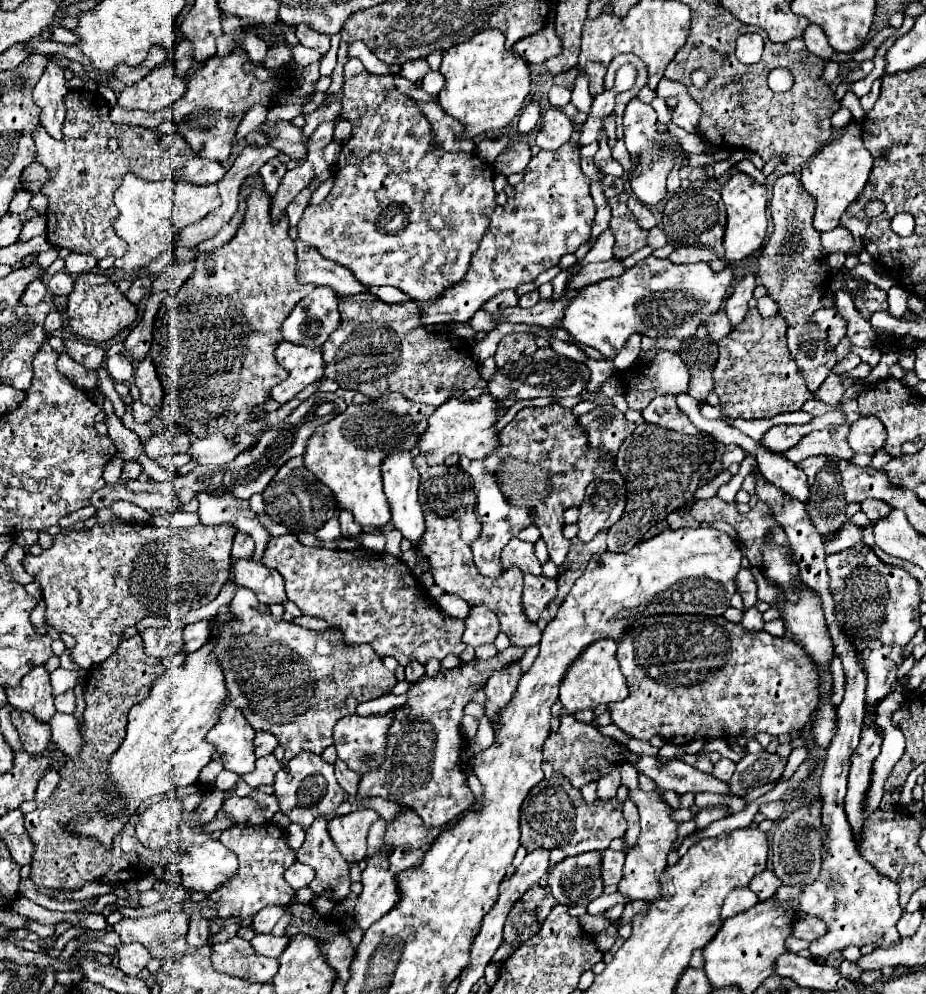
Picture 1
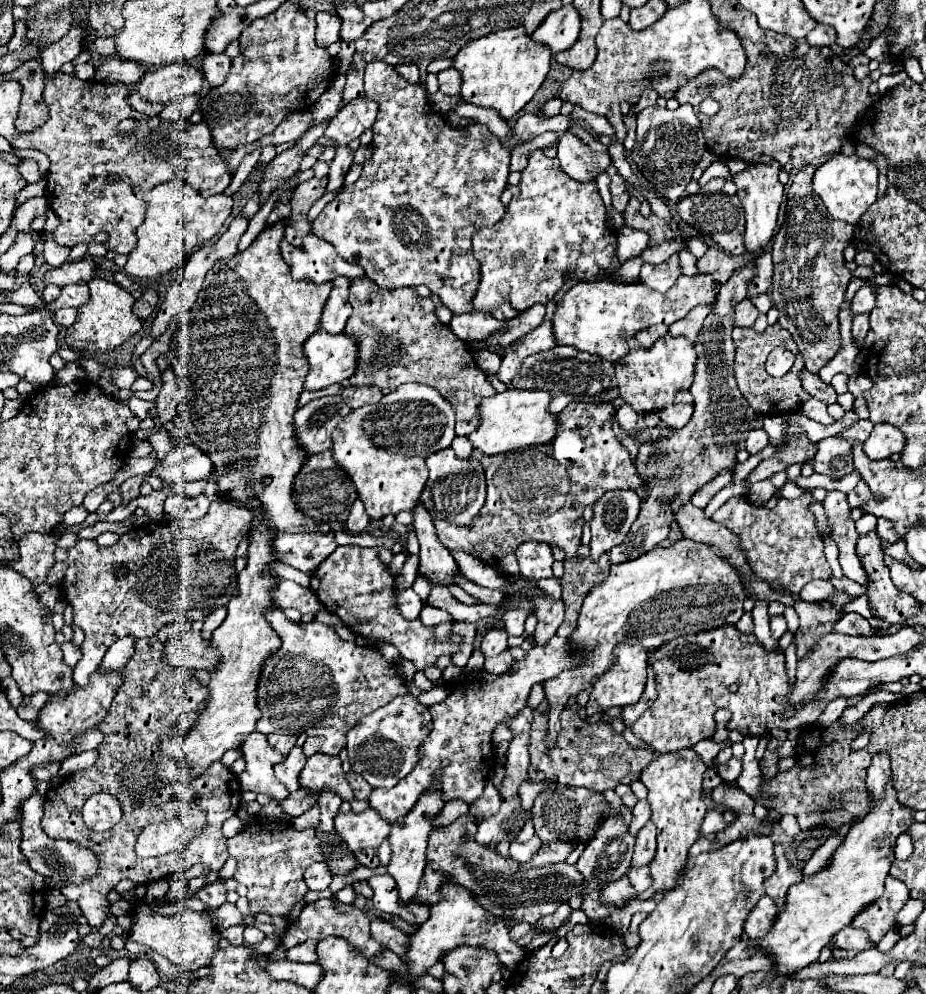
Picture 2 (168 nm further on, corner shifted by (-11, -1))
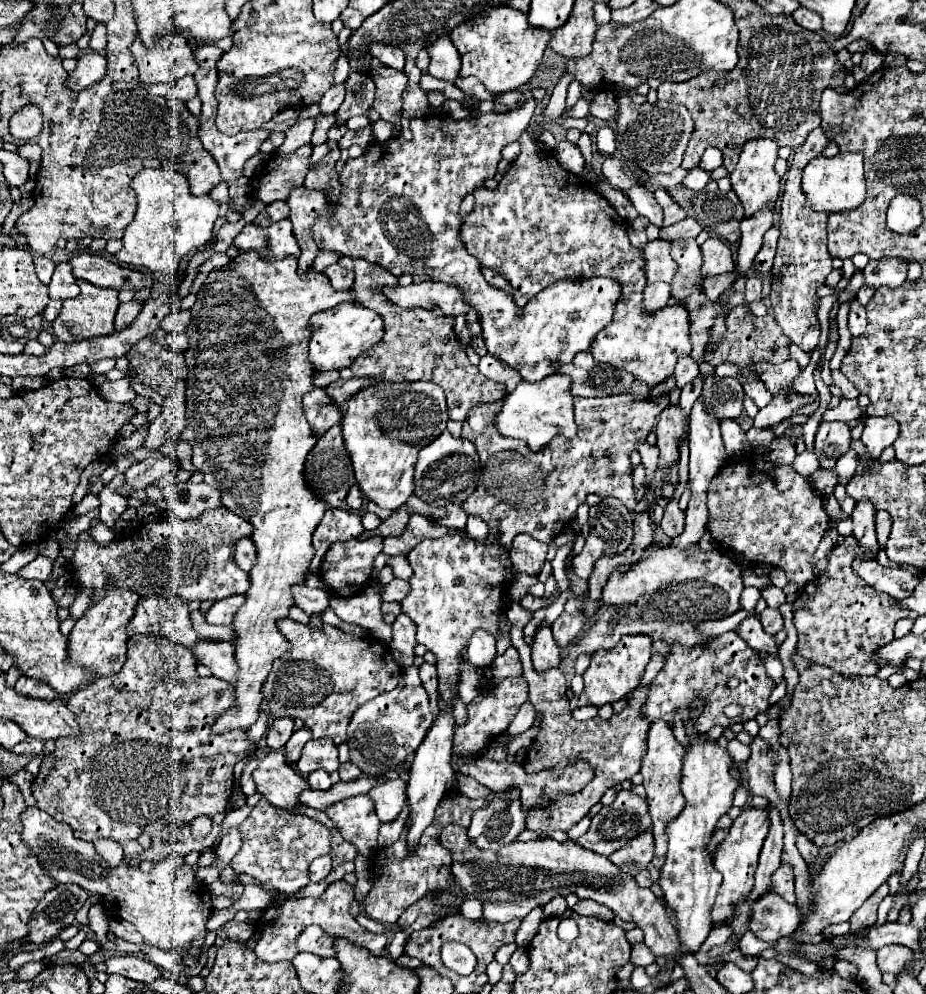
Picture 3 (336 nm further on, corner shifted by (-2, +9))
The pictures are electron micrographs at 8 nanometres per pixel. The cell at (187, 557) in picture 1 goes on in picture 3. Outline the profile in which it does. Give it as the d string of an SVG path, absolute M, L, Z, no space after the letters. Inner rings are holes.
M220 505L218 509L208 509L198 519L186 519L186 521L178 519L174 513L168 513L166 517L134 527L132 531L120 535L118 539L110 541L110 545L104 545L104 547L98 545L88 531L84 531L76 539L76 549L72 557L72 579L78 589L92 589L92 597L90 597L92 603L100 601L106 595L108 585L112 583L114 587L130 589L140 597L148 597L148 595L168 597L176 593L184 603L204 601L204 599L216 601L230 595L240 595L240 593L246 593L246 589L250 587L250 581L248 581L248 573L234 563L232 547L238 539L250 537L250 533L252 533L252 525L246 519L234 515L224 505Z

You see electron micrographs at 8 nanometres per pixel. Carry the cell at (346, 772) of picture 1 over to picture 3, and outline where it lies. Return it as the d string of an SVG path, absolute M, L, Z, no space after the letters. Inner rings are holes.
M348 761L348 763L340 763L338 775L340 775L342 781L352 781L352 779L358 779L358 777L360 777L360 771L358 771L356 765L352 765L352 763Z

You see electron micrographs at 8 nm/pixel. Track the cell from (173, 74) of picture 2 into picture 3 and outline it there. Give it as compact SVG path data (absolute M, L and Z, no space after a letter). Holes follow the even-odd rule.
M180 35L162 37L154 49L146 49L136 37L130 45L130 51L140 71L138 79L146 85L172 83L184 75L192 75L198 69L192 55L192 47ZM164 43L172 43L172 47Z

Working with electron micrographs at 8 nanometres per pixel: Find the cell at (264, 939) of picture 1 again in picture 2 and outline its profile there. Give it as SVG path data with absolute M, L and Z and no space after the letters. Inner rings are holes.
M307 941L307 943L301 943L299 947L293 947L291 951L287 951L287 959L289 961L299 961L299 963L317 963L319 957L317 957L317 941Z

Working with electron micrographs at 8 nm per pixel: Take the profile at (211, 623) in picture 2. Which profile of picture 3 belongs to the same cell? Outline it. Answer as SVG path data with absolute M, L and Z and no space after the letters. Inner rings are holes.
M234 595L234 597L226 597L226 599L218 599L214 601L214 605L206 611L206 621L210 625L230 625L234 613L238 611L238 607L244 603L244 595Z

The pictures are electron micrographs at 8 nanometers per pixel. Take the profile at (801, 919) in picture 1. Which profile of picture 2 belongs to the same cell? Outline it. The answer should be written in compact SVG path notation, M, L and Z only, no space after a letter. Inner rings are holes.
M845 927L841 929L835 939L833 939L835 947L841 949L853 949L853 951L863 951L863 949L871 949L877 943L869 943L869 937L863 929L853 929L853 927Z

